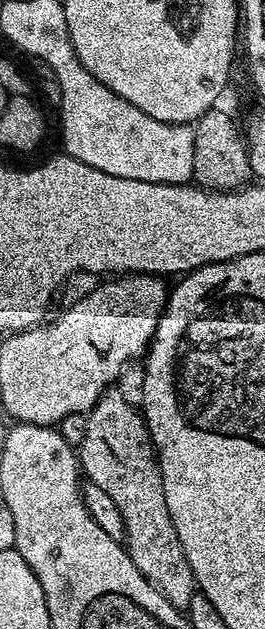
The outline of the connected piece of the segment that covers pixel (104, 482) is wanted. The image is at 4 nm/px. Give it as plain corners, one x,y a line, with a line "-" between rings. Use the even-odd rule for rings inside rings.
108,390
99,397
99,401
90,412
86,413
85,442
77,446
77,460
81,472
90,483
101,486
113,502
117,502
117,510
121,510
121,518
125,522
125,547
133,566
145,574
152,586
169,602
180,610
185,610
195,597
197,585
195,575
189,566
189,558
185,558
185,550
181,550
181,538
177,538
177,530
173,526
173,518
169,518
169,506
165,506
165,486
161,478
159,461
155,445
151,443
151,432
147,429
147,421
138,407
125,402
118,390

